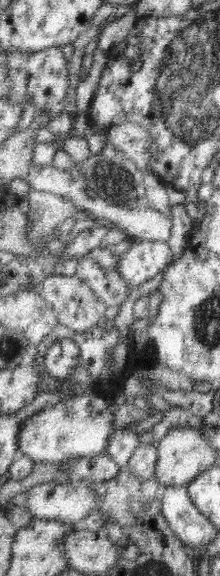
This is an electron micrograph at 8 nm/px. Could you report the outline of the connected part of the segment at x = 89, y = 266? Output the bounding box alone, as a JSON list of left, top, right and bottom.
[75,258,127,307]

